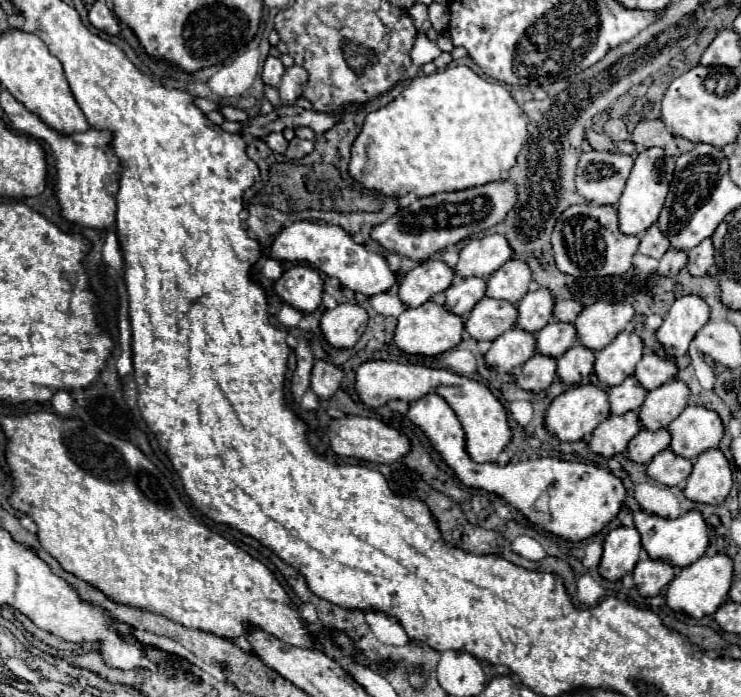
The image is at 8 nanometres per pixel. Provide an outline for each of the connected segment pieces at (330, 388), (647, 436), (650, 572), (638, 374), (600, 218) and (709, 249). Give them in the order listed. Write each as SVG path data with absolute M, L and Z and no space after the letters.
M317 361L311 373L311 391L319 397L319 399L331 399L335 395L335 391L341 387L343 381L343 371L339 367L335 367L329 361Z
M641 429L627 445L627 459L635 463L647 465L659 451L669 447L669 433L665 429L659 431L647 431Z
M641 559L633 569L633 581L641 597L655 597L675 577L675 569L667 561Z
M647 353L637 363L633 375L643 389L651 391L651 389L657 389L657 387L669 383L675 377L675 373L677 373L677 367L671 359L659 357L657 353Z
M583 203L583 205L571 205L561 213L553 229L551 245L559 271L573 277L609 277L609 275L623 275L631 269L633 255L639 247L639 237L621 235L617 227L615 207Z
M705 239L705 243L701 243L701 247L695 247L693 251L689 251L687 271L693 277L703 277L703 275L707 275L711 265L713 265L713 243L711 243L711 239Z

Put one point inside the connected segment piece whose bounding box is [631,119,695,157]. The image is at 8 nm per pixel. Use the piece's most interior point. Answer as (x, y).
(647, 134)

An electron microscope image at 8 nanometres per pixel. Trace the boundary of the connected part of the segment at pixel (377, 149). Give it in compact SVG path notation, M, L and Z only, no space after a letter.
M457 65L433 75L413 79L397 99L369 113L361 133L353 141L347 171L365 189L377 191L385 197L395 199L399 193L429 197L435 193L481 187L485 183L503 179L503 173L507 173L516 164L525 139L527 119L521 107L511 99L509 91L499 83L481 79L469 67Z

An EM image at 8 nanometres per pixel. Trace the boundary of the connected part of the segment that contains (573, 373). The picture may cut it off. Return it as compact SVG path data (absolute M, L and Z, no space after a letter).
M575 343L565 351L563 357L557 359L557 377L563 383L577 385L593 373L593 363L595 363L595 353Z

